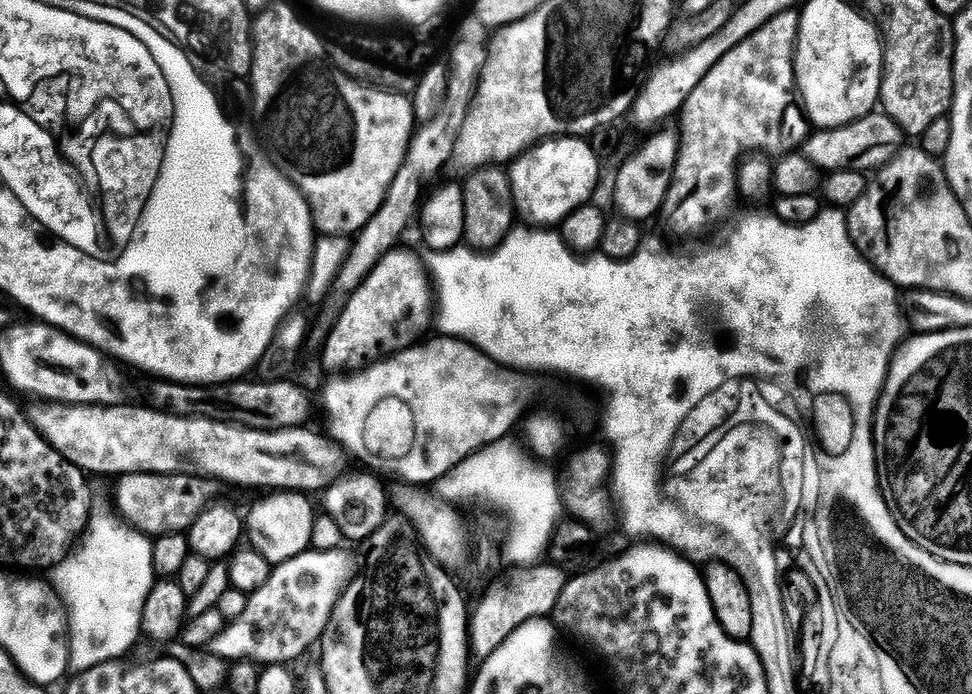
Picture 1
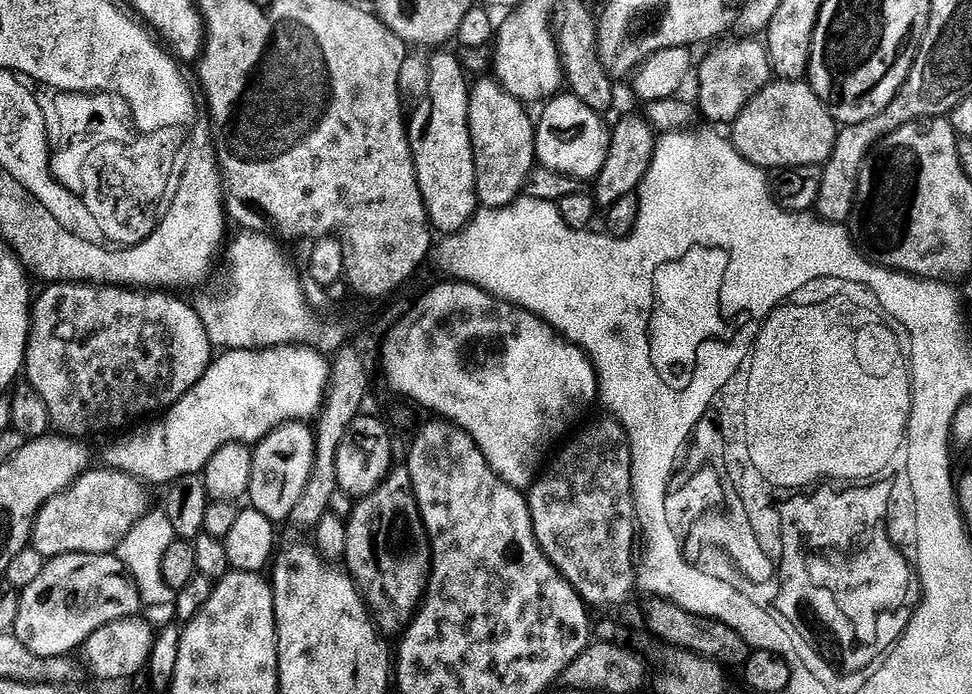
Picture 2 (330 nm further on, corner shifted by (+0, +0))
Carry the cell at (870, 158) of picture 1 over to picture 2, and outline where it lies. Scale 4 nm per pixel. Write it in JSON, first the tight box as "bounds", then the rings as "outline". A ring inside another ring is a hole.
{"bounds":[730,79,838,170],"outline":[[[773,79],[771,82],[764,85],[755,96],[752,97],[751,102],[746,106],[746,110],[742,110],[742,114],[738,114],[738,118],[733,120],[730,125],[730,139],[732,147],[740,153],[742,158],[746,158],[750,163],[761,170],[777,170],[777,169],[811,169],[811,164],[816,166],[823,166],[824,163],[830,158],[830,154],[834,150],[834,142],[836,141],[836,134],[838,131],[838,125],[835,120],[832,119],[832,115],[828,112],[828,107],[821,102],[818,98],[818,94],[812,89],[812,85],[801,80],[784,80],[784,79]]]}

